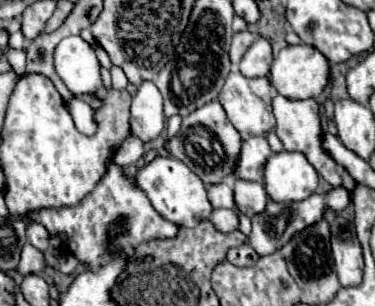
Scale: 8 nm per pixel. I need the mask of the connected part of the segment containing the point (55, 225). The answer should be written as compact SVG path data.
M114 163L108 165L106 175L100 179L94 191L90 191L78 205L62 207L62 209L42 209L42 211L30 213L32 221L44 225L48 233L52 235L66 233L64 245L68 247L68 251L92 267L102 265L102 257L106 257L106 253L110 251L106 249L106 225L110 225L110 221L116 221L120 215L126 217L126 233L118 237L118 241L114 241L114 249L122 245L122 249L128 251L130 247L136 247L142 241L174 237L174 233L178 233L178 225L160 217L156 209L152 207L150 199L140 189L134 189L134 179L124 177L122 169Z

